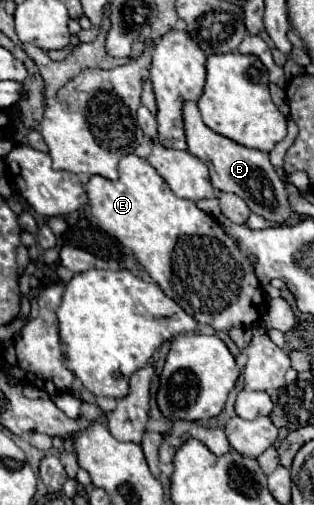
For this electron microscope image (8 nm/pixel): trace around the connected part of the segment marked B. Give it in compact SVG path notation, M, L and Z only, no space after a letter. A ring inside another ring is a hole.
M184 103L184 129L186 129L186 139L188 139L188 151L206 163L210 171L210 181L216 189L236 193L238 197L246 201L252 213L264 217L270 223L286 225L294 217L294 211L290 209L286 185L276 173L266 153L242 147L230 141L228 137L214 133L210 127L204 125L200 111L194 103Z

